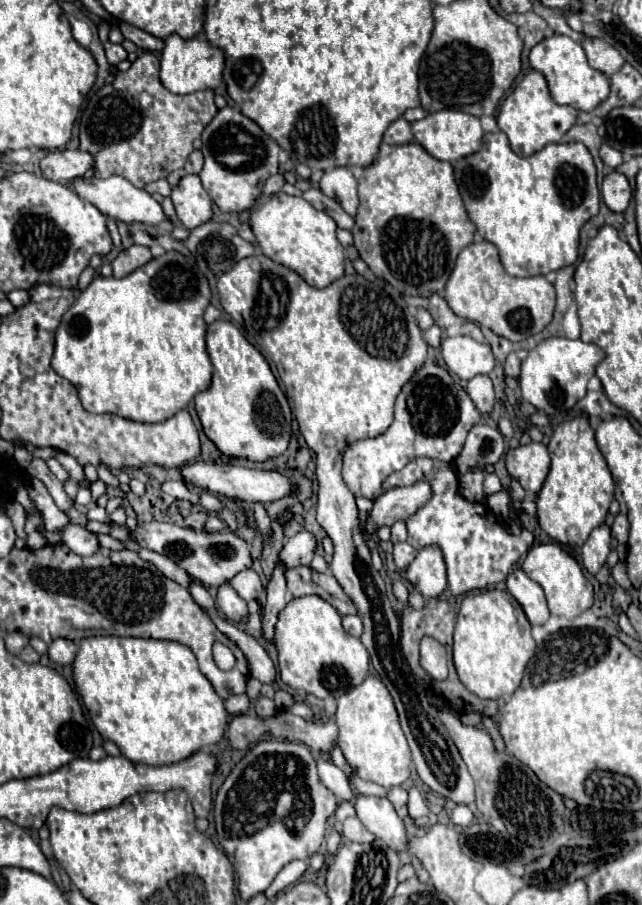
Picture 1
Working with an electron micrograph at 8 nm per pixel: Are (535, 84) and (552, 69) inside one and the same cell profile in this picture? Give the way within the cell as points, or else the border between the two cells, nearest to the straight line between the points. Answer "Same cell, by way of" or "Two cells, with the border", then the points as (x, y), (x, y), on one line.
Two cells, with the border (531, 69), (537, 70), (544, 75), (550, 94), (556, 104), (572, 106), (572, 108), (579, 111)

